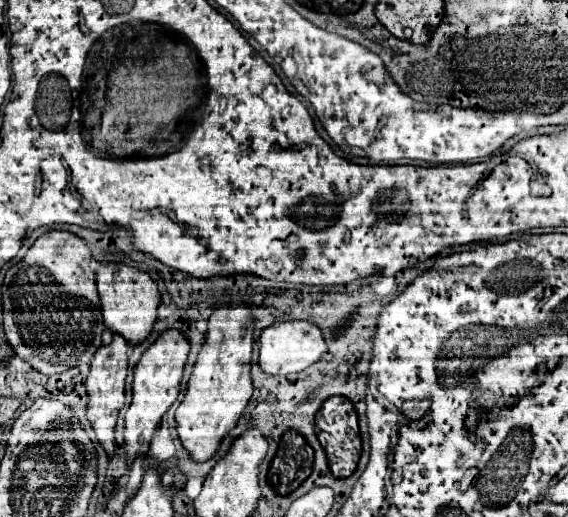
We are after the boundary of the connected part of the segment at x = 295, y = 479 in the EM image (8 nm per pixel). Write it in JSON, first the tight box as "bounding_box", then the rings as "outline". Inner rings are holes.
{"bounding_box":[260,429,312,493],"outline":[[[284,429],[280,433],[280,441],[276,441],[276,457],[268,461],[264,457],[260,469],[260,489],[284,489],[284,493],[292,493],[292,489],[300,489],[304,485],[304,477],[312,473],[312,445],[308,445],[308,437],[300,433],[300,429]]]}

